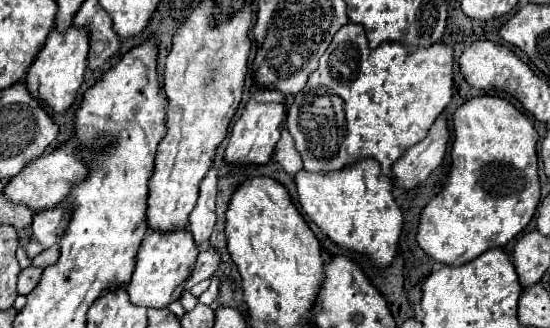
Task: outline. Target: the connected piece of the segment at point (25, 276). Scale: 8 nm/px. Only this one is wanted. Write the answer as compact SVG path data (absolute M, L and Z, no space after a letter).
M39 267L21 269L21 273L19 273L19 285L17 285L19 295L29 295L37 287L37 283L41 279L41 273L43 273L43 269L39 269Z

